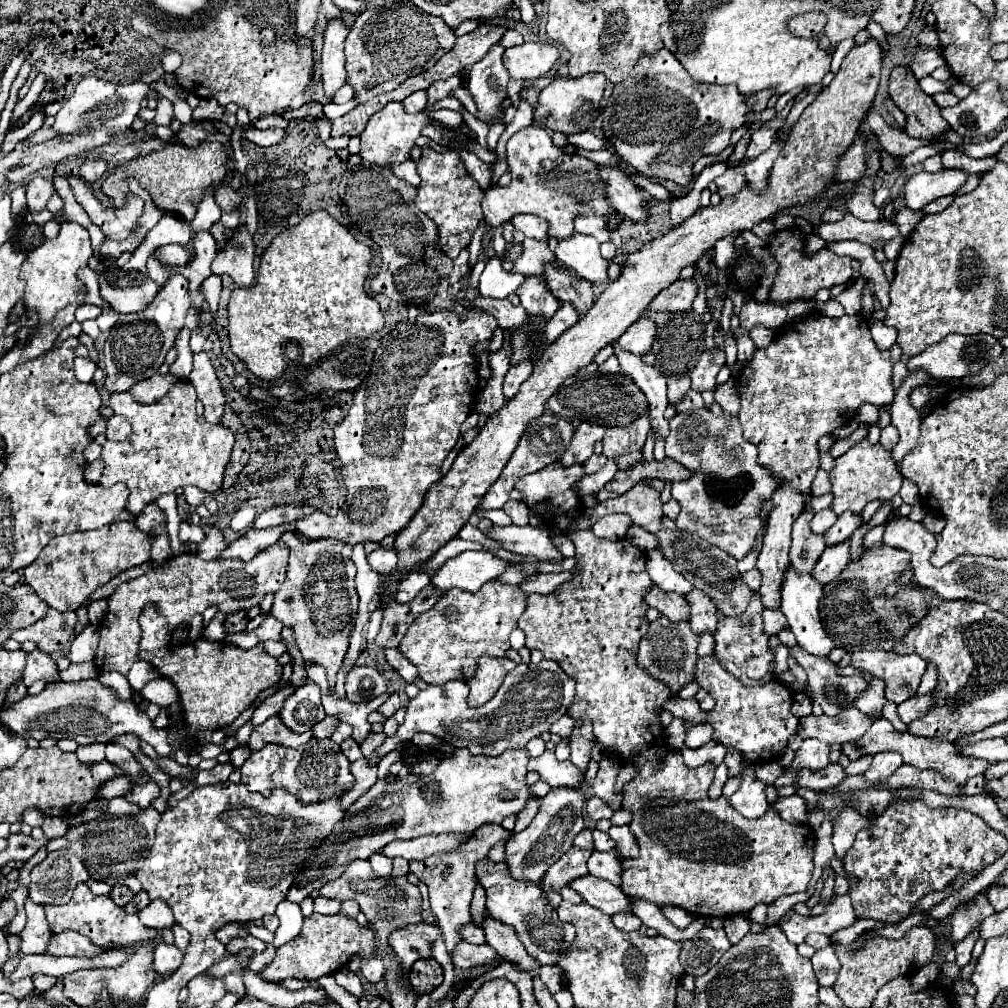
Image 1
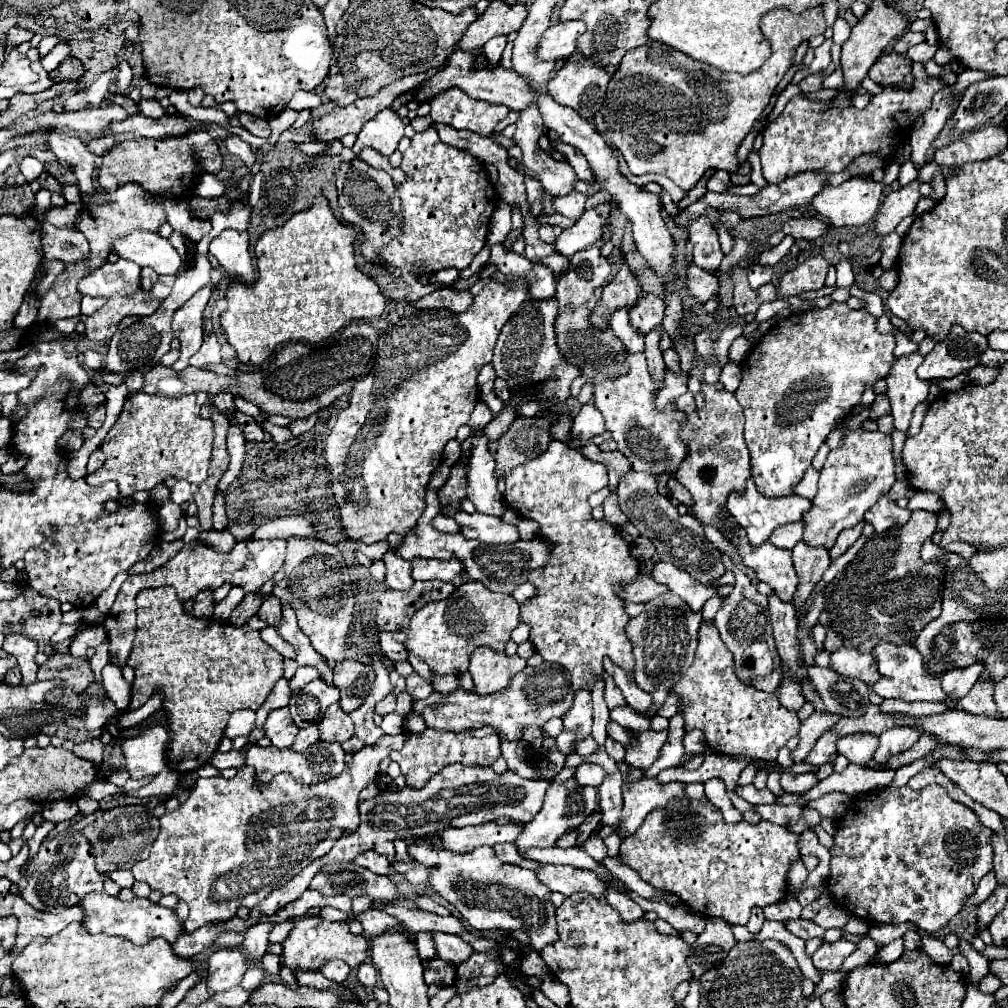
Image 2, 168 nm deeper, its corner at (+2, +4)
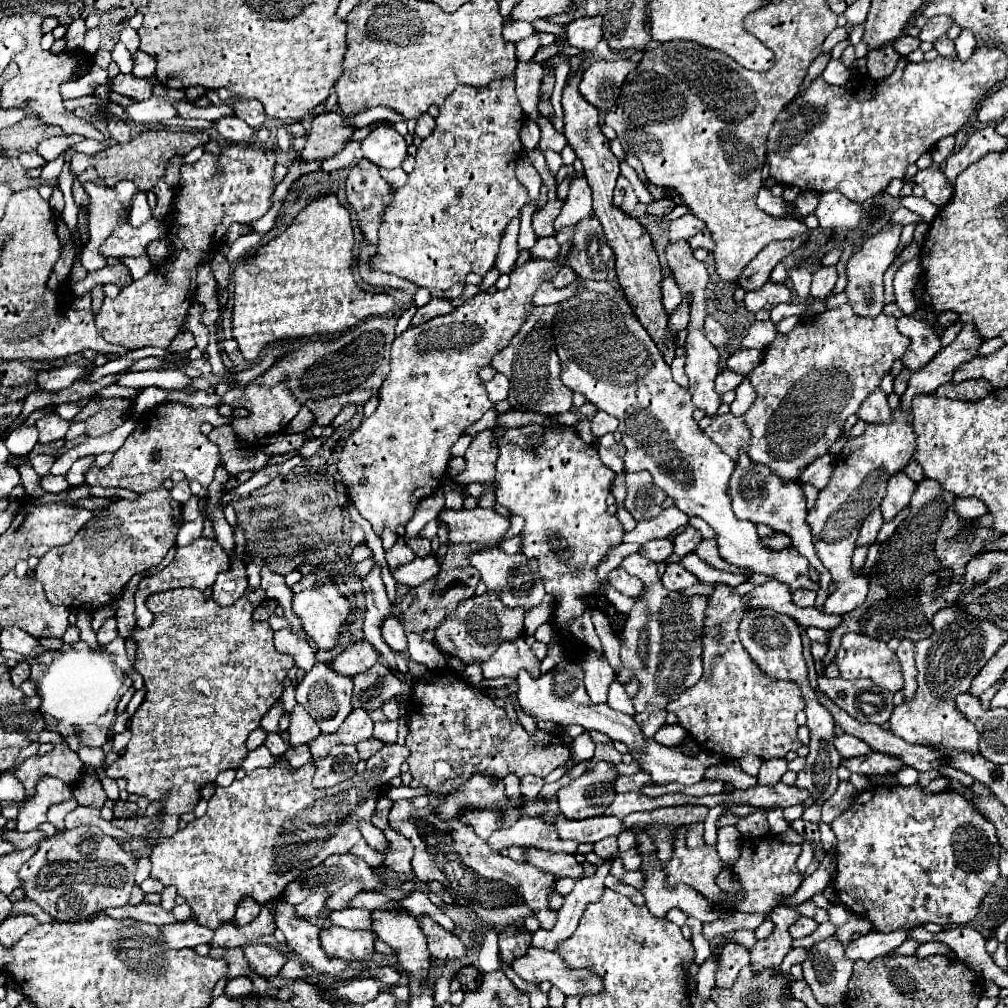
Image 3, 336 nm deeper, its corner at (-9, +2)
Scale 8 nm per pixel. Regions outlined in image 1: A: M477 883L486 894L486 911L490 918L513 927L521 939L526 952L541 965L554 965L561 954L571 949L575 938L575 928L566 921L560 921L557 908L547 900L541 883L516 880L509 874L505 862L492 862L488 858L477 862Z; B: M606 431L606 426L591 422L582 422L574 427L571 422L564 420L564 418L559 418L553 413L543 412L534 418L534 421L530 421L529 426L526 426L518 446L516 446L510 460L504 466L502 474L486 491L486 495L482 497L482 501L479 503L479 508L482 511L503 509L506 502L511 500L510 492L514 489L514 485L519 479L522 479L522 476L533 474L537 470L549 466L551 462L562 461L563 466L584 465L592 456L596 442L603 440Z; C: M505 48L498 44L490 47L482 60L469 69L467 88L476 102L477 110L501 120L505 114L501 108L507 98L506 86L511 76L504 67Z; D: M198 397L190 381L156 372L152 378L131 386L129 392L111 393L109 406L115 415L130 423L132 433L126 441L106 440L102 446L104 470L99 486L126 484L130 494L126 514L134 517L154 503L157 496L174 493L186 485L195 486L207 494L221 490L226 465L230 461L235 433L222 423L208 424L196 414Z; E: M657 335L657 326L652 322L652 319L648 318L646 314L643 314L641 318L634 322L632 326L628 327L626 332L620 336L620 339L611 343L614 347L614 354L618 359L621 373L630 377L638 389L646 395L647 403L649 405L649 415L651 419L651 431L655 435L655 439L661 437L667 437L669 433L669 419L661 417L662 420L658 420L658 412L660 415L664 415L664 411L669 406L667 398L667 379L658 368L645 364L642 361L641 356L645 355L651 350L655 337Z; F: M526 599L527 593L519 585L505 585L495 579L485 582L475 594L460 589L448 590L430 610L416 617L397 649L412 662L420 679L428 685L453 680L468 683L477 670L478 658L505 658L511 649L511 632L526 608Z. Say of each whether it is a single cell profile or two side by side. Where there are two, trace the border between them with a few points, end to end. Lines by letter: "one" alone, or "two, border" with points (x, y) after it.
A: one
B: two, border (575, 427), (567, 448), (561, 455), (561, 460)
C: one
D: two, border (179, 379), (160, 399), (151, 403), (135, 401), (128, 393)
E: two, border (617, 340), (624, 349), (640, 356)
F: one

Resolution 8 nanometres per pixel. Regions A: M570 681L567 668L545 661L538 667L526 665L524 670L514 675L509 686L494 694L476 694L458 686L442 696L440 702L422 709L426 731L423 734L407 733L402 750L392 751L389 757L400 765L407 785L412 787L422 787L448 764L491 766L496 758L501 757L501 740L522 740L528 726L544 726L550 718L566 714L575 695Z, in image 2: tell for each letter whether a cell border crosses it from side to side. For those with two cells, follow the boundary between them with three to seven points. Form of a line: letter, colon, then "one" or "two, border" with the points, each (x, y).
A: two, border (427, 729), (465, 732), (488, 725), (500, 740)

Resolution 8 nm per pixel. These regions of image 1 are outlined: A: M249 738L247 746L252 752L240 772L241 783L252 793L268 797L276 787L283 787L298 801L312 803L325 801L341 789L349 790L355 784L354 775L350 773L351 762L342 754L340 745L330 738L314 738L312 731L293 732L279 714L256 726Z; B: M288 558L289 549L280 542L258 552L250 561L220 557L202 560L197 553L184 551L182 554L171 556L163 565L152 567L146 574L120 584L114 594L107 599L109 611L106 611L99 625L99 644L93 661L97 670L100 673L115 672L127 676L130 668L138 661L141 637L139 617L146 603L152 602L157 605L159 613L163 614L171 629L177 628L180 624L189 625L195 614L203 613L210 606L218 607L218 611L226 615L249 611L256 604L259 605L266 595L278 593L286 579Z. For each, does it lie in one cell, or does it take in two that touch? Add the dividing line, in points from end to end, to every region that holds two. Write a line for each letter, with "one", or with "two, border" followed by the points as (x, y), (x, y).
A: two, border (312, 736), (298, 747), (266, 743), (259, 749), (252, 751)
B: one

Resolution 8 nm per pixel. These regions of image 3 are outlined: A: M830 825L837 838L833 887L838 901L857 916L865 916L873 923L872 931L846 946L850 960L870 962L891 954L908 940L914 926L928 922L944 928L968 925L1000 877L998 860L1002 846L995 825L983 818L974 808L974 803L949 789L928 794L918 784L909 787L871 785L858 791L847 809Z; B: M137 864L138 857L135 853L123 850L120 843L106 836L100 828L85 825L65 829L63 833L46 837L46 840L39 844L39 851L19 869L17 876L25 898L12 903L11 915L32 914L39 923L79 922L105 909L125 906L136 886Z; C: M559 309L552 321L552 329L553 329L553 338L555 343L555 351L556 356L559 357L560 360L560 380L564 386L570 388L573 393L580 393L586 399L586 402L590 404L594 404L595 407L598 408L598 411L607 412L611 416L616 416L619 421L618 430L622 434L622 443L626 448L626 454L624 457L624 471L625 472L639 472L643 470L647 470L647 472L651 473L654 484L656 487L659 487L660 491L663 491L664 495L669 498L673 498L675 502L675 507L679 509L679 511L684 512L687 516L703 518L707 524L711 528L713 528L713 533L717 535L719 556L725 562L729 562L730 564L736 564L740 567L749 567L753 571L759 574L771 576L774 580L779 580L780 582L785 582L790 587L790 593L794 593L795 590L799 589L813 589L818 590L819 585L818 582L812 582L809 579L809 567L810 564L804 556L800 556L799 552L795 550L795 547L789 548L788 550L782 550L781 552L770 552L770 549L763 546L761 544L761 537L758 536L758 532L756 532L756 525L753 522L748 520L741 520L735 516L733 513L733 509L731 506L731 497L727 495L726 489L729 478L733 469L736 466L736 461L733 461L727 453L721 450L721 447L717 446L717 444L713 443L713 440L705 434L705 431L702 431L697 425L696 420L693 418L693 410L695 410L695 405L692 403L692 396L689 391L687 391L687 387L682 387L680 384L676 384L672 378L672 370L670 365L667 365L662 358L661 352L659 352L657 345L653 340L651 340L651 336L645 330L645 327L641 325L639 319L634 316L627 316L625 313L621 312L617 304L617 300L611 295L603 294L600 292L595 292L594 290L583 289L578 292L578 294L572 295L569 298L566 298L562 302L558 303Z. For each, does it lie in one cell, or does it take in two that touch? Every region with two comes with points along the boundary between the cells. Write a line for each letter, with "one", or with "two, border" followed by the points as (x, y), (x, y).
A: two, border (910, 928), (902, 926), (885, 932), (872, 929)
B: two, border (25, 898), (27, 897), (34, 902), (53, 920)
C: one

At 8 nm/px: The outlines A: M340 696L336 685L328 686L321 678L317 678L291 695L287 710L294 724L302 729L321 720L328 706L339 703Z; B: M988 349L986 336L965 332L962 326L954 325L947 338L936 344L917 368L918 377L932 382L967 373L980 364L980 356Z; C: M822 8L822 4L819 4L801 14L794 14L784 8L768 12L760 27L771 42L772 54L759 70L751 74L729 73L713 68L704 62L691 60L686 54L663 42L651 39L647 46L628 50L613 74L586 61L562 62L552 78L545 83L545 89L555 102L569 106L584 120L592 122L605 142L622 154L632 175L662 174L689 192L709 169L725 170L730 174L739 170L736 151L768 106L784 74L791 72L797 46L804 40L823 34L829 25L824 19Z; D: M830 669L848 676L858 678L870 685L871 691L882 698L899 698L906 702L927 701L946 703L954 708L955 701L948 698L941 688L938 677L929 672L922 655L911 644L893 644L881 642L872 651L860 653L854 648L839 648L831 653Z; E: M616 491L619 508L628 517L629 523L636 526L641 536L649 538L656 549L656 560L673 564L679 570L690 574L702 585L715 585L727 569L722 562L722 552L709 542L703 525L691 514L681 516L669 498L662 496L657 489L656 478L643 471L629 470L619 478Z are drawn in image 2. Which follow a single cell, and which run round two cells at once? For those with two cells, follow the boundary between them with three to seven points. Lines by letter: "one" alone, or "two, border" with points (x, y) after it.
A: one
B: one
C: two, border (612, 74), (606, 84), (603, 102), (593, 115), (592, 121)
D: two, border (871, 651), (879, 674), (879, 678), (871, 687)
E: one

